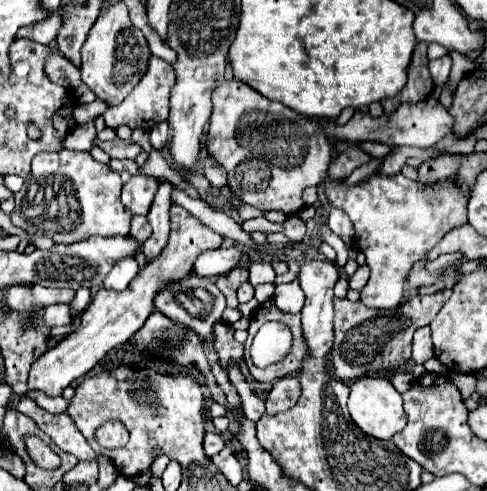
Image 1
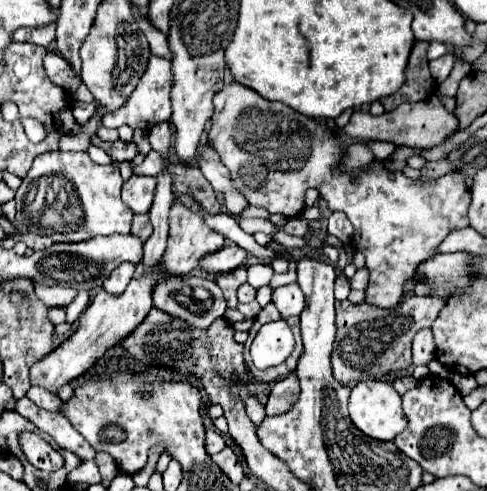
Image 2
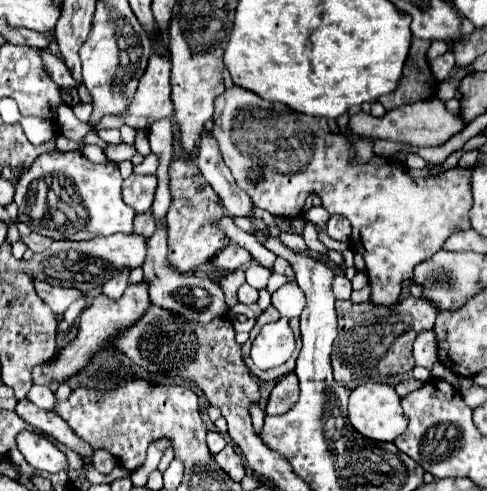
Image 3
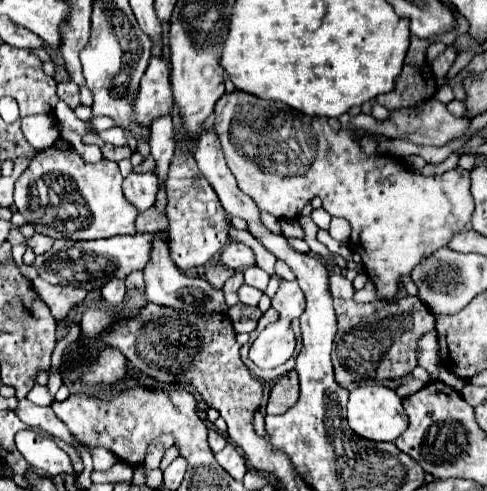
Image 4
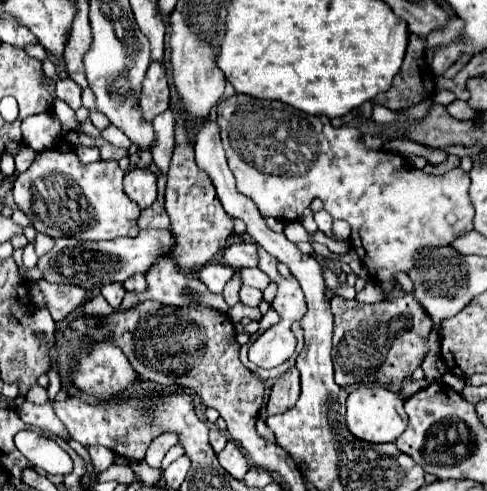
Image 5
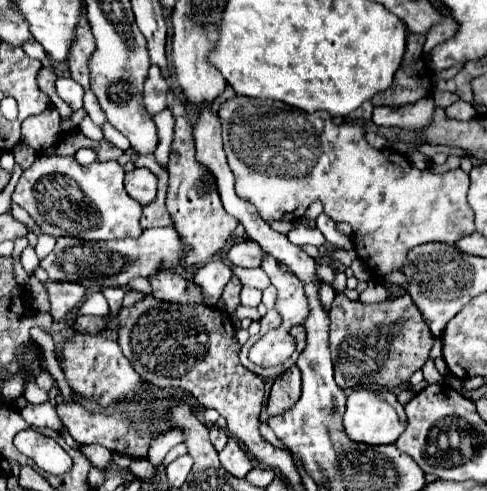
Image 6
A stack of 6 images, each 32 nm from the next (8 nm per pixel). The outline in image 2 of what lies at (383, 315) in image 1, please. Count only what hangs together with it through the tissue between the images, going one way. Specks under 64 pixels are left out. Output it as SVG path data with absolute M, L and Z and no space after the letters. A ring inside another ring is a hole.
M412 296L406 298L404 304L400 302L398 308L394 310L384 310L384 308L372 308L364 302L352 304L350 300L336 300L336 340L334 340L334 350L332 350L332 368L334 368L334 378L340 384L354 384L360 380L368 378L382 378L388 372L404 370L412 364L412 338L420 328L428 328L434 318L438 316L440 308L444 308L444 300L440 296Z

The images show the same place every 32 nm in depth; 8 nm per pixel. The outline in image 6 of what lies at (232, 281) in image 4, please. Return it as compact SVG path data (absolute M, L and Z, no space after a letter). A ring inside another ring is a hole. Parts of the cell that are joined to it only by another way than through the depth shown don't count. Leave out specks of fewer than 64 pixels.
M232 276L230 282L226 284L224 292L222 292L222 300L226 304L226 310L234 310L240 304L240 298L238 298L240 296L240 288L242 288L240 280L236 276Z

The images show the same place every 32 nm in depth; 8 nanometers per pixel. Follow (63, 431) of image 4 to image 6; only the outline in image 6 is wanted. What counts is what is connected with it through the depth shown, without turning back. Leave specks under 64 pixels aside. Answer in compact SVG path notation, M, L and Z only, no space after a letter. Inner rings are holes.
M44 402L38 406L26 404L20 410L20 416L28 422L28 426L34 426L34 428L52 428L58 434L62 434L62 430L64 430L64 424L60 424L60 418L56 416L56 410L50 402Z

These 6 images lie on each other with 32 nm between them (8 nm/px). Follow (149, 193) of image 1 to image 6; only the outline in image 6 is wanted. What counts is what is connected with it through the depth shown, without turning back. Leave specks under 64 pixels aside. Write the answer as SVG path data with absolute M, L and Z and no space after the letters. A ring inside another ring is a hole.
M134 168L124 178L124 188L130 198L140 202L140 206L148 206L156 198L156 176L148 168Z

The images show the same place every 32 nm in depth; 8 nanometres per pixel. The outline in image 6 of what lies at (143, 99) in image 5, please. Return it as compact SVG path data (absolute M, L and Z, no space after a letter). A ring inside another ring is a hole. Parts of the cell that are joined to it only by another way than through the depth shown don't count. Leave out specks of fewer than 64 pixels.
M152 64L144 82L144 92L142 92L142 104L148 112L148 116L156 116L166 108L166 98L168 98L168 84L162 74L162 68Z

